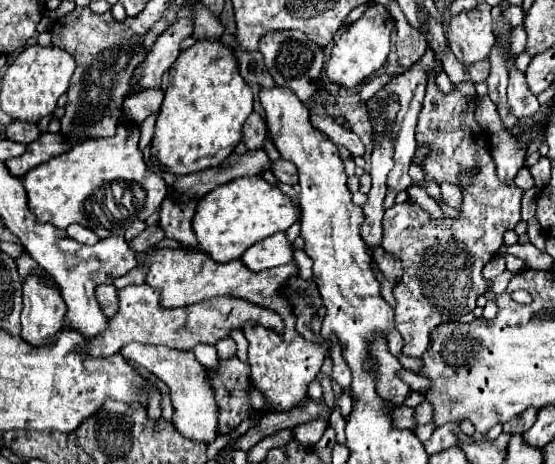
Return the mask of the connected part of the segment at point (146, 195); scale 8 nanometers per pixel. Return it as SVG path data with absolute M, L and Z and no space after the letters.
M119 124L117 134L113 138L95 138L89 142L81 142L73 146L71 152L65 152L37 166L35 170L29 170L23 176L23 186L27 190L29 210L35 214L37 222L41 224L49 222L59 230L65 230L71 224L81 224L93 230L99 238L107 238L107 236L123 234L127 224L131 224L135 218L147 220L153 212L157 212L157 208L165 200L167 186L159 174L153 174L145 166L145 160L141 150L137 148L137 142L139 142L139 128L133 128L129 136L129 130L123 124Z

